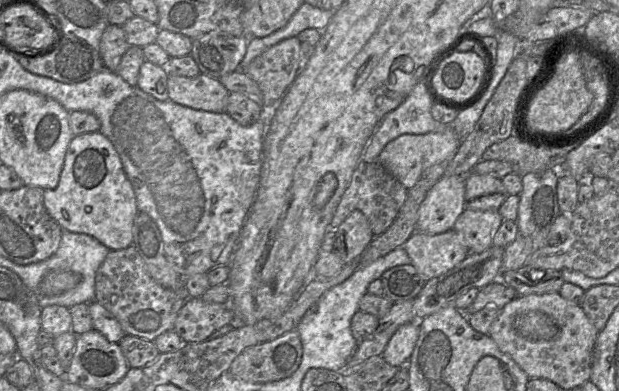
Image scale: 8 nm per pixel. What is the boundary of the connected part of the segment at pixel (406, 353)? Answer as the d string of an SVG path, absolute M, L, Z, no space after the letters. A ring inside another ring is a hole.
M417 321L401 325L388 341L382 357L390 365L406 367L419 337Z

